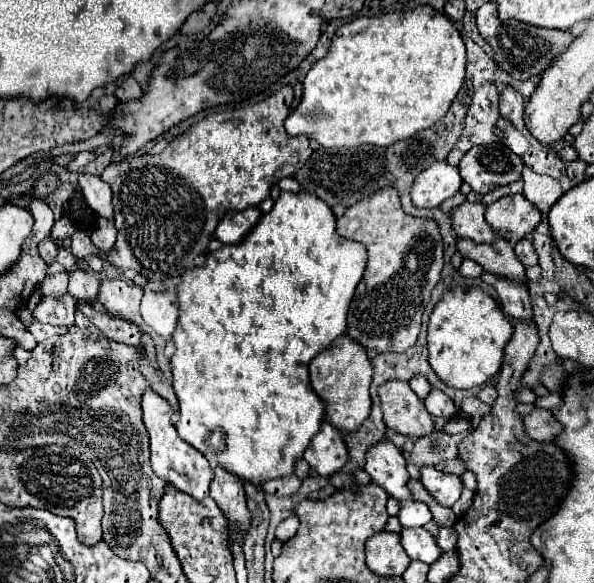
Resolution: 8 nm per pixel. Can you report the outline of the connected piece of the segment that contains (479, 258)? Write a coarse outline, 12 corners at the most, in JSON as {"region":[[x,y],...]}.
{"region":[[502,237],[458,239],[458,251],[496,277],[526,283],[524,265]]}

